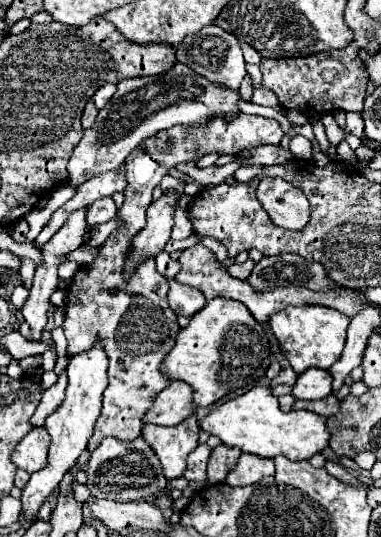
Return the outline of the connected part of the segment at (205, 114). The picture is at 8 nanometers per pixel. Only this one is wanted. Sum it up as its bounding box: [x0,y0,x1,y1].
[67,63,239,185]

